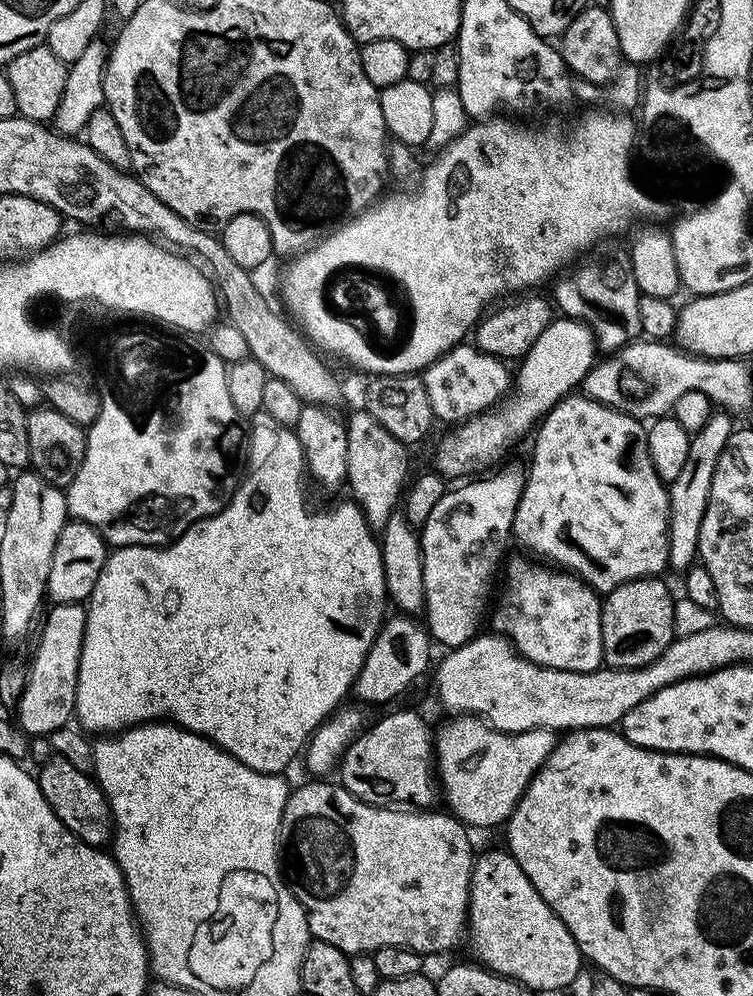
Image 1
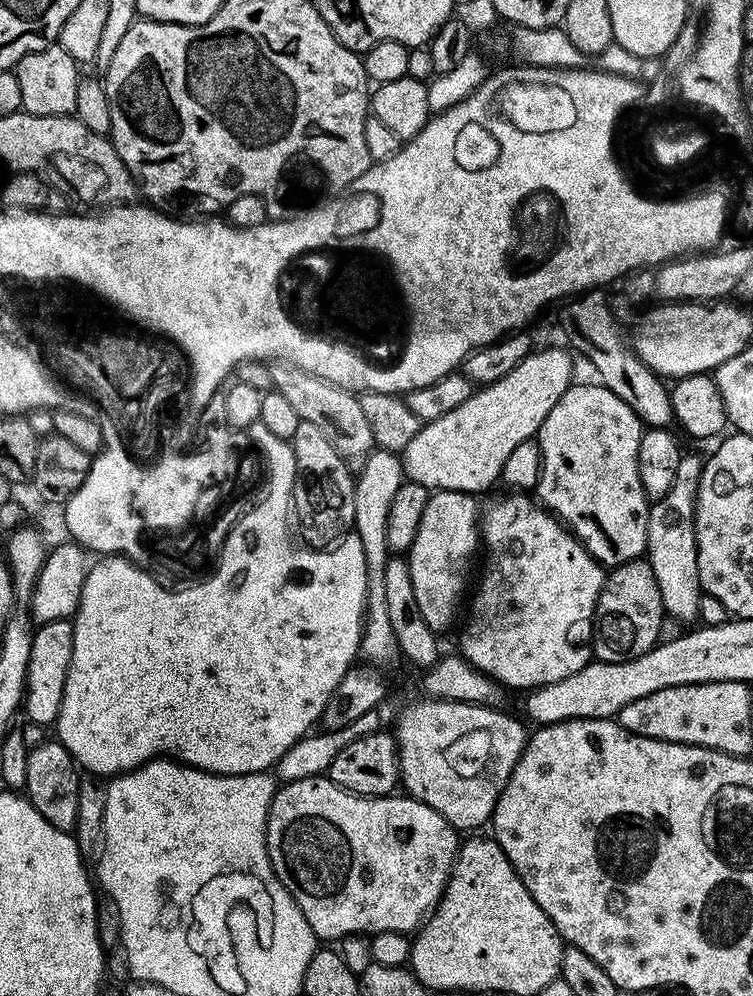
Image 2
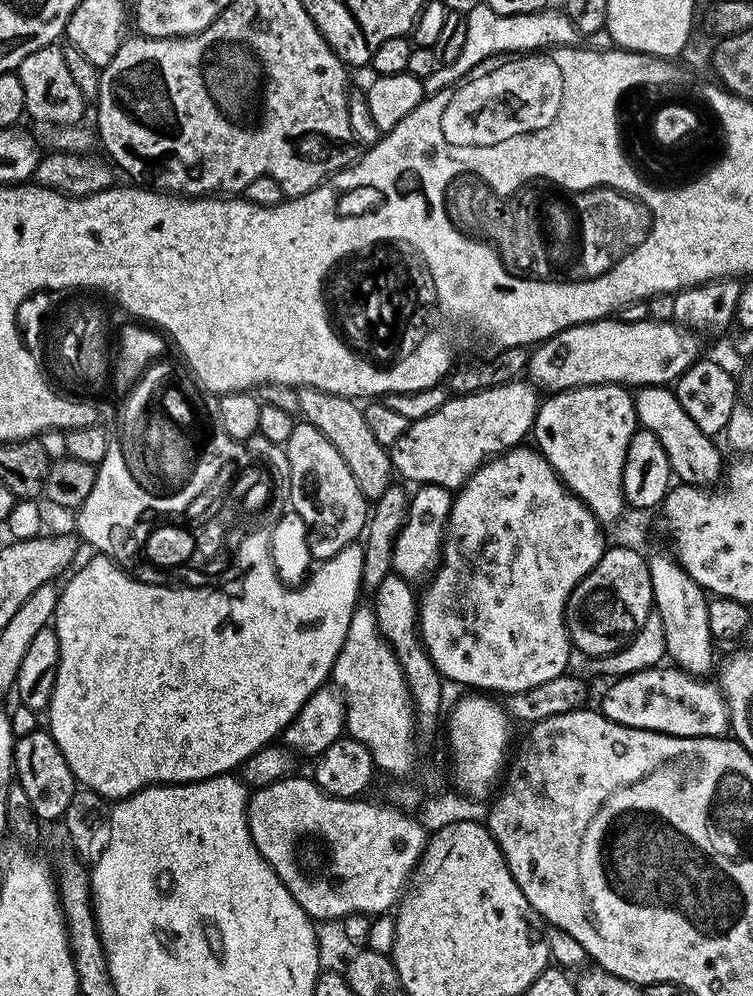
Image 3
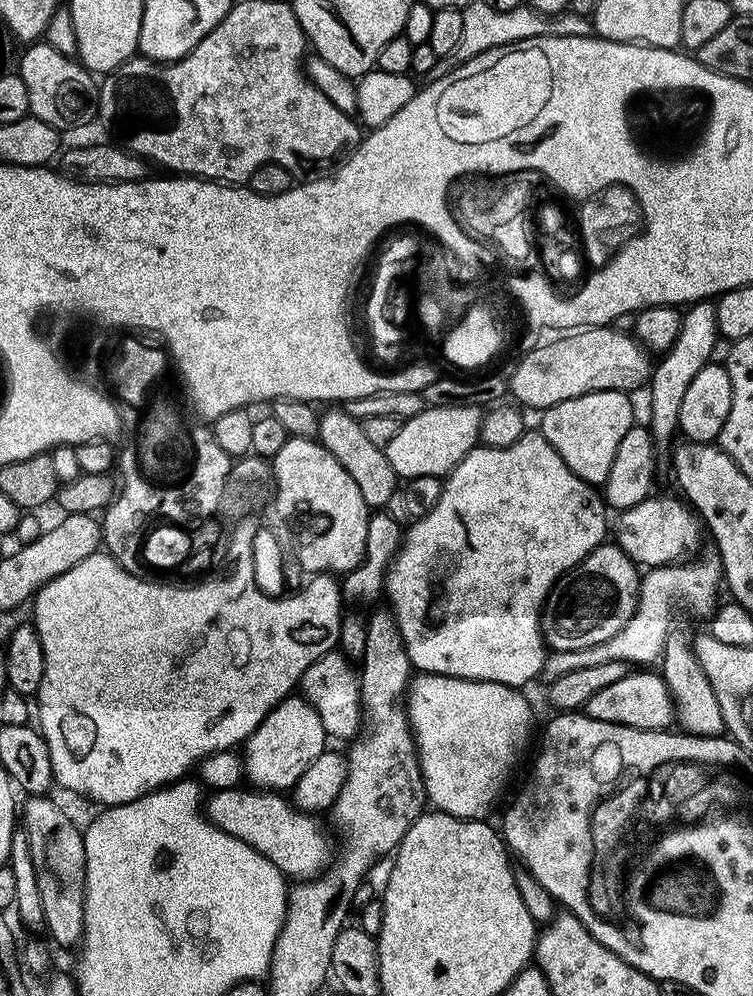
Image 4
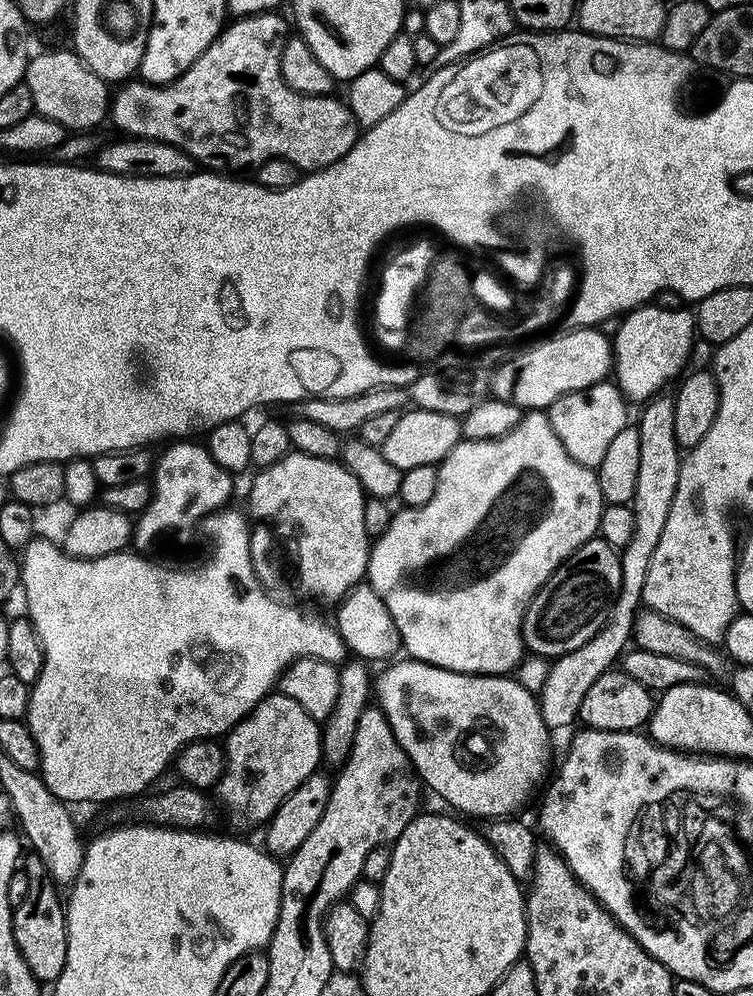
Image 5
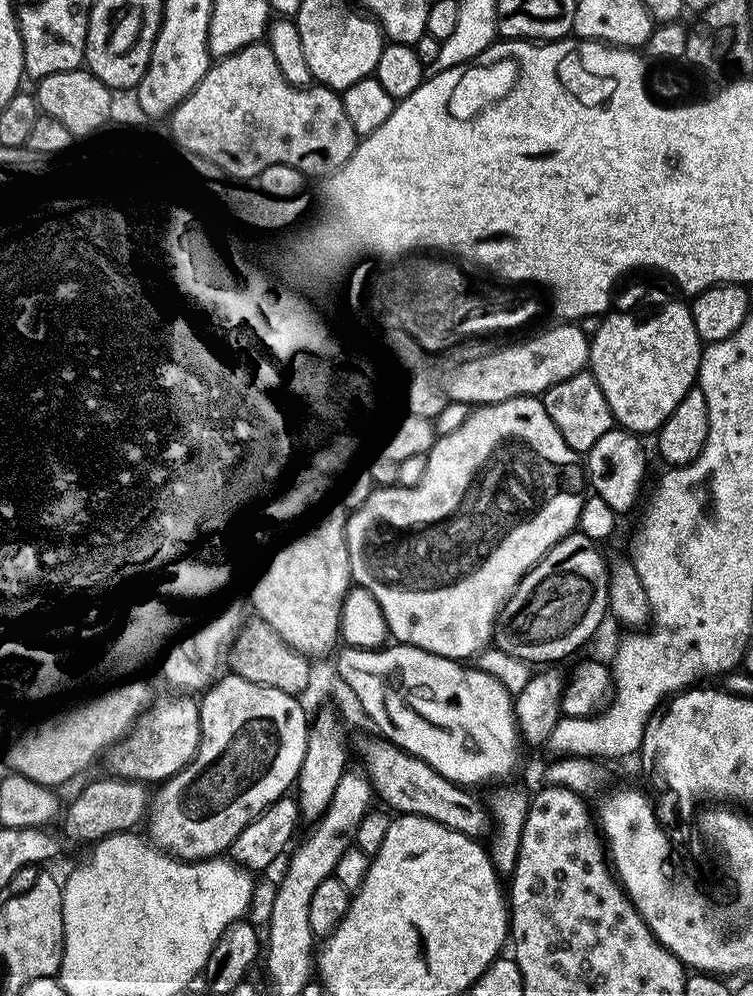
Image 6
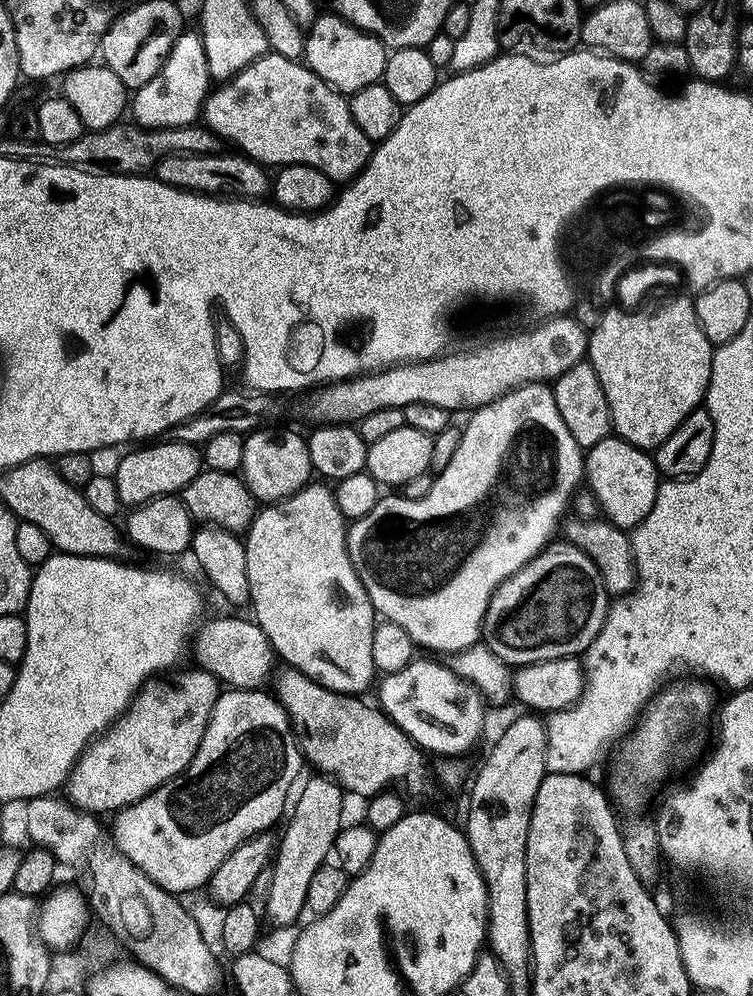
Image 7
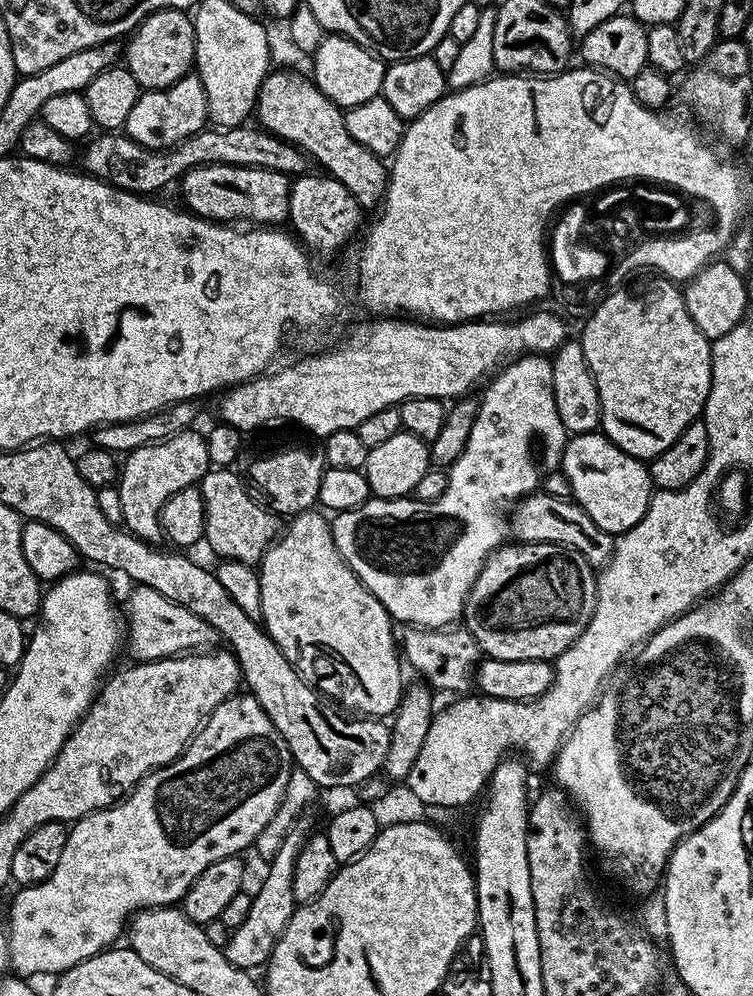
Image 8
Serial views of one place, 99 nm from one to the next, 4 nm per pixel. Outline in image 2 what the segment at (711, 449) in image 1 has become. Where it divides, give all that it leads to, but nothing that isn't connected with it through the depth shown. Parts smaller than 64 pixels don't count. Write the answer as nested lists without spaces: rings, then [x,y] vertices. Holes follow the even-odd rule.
[[[681,455],[678,474],[674,474],[674,486],[670,486],[661,500],[651,501],[648,510],[646,559],[654,570],[665,613],[680,620],[695,621],[700,614],[702,589],[696,553],[696,495],[703,469],[704,460],[701,457]]]

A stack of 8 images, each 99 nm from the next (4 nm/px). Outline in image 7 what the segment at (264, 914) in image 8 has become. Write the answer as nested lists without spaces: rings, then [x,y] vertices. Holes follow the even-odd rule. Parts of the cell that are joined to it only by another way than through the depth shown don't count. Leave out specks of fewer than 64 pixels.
[[[312,774],[308,781],[303,781],[304,789],[296,800],[296,809],[287,817],[288,825],[284,828],[284,837],[278,840],[274,863],[270,868],[272,881],[268,884],[268,901],[263,911],[266,920],[284,928],[292,924],[300,915],[305,915],[310,890],[310,878],[333,855],[336,847],[336,835],[340,833],[339,814],[343,791],[334,779],[323,774]]]

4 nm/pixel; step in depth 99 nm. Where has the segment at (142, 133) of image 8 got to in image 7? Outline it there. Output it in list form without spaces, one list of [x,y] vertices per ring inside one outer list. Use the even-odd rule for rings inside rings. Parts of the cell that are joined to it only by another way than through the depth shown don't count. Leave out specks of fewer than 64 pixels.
[[[181,31],[180,37],[174,42],[170,54],[164,64],[146,82],[146,86],[135,89],[130,100],[130,116],[143,128],[173,128],[197,123],[204,111],[204,99],[208,97],[212,75],[206,62],[206,50],[202,46],[199,31]]]

